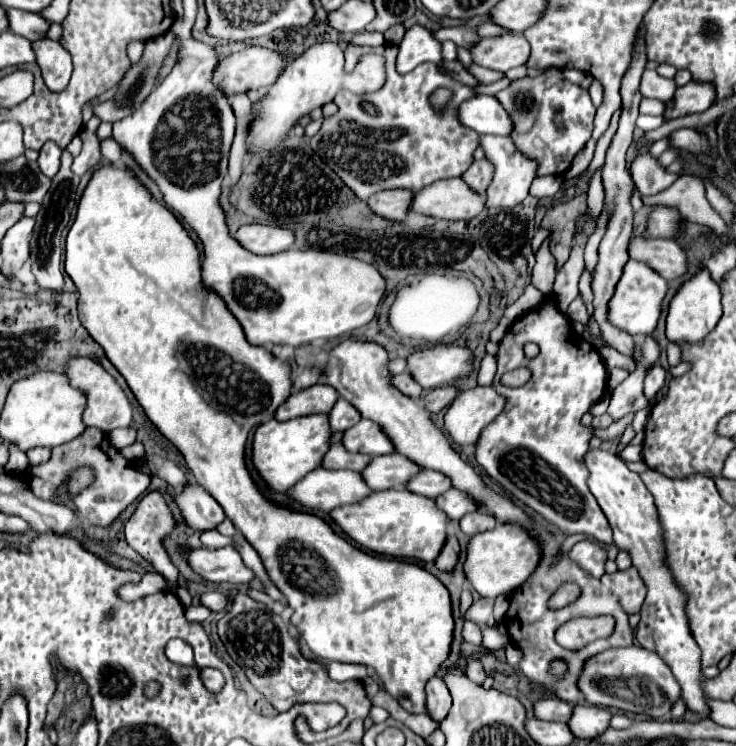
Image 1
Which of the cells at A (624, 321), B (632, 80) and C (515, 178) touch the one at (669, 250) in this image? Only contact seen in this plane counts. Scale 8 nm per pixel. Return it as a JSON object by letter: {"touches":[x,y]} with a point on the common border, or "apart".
{"A":{"touches":[650,267]},"B":{"touches":[628,248]},"C":"apart"}

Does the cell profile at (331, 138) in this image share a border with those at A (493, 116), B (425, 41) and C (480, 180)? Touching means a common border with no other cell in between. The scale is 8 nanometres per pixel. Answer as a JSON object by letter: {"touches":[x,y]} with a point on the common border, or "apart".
{"A":{"touches":[460,118]},"B":{"touches":[414,68]},"C":{"touches":[467,169]}}

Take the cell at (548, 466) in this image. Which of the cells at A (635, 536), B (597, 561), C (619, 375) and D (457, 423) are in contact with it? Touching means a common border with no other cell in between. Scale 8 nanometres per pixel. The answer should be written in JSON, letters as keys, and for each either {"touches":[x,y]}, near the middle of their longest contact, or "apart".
{"A":{"touches":[596,498]},"B":{"touches":[597,540]},"C":{"touches":[606,381]},"D":{"touches":[496,416]}}

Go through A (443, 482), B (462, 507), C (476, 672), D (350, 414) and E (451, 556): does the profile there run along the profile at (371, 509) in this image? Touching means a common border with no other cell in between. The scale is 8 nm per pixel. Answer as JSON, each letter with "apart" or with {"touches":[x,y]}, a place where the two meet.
{"A":{"touches":[419,494]},"B":{"touches":[441,509]},"C":"apart","D":"apart","E":{"touches":[443,547]}}

